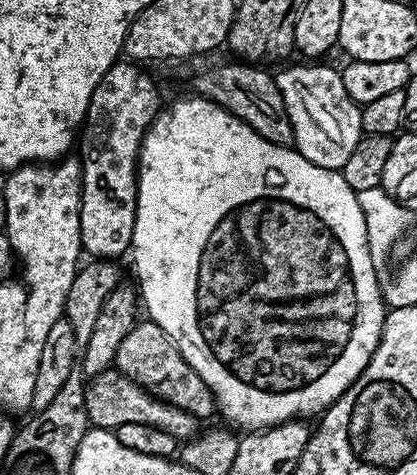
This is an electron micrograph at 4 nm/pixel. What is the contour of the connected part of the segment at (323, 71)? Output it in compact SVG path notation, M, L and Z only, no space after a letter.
M325 63L301 64L305 65L293 65L290 69L276 74L277 86L283 95L287 115L291 119L293 145L297 152L303 155L303 159L311 159L311 163L315 163L315 167L341 171L363 136L361 132L361 106L353 102L351 95L347 95L347 87L343 87L343 79L336 68L333 70L329 65L321 65Z

